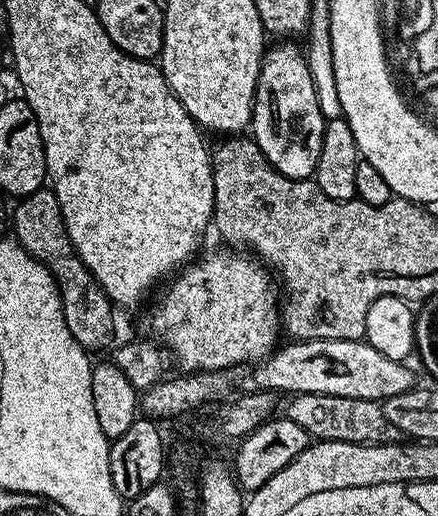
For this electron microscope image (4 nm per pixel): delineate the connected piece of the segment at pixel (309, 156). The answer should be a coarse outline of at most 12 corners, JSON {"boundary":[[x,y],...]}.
{"boundary":[[306,54],[261,59],[251,136],[278,171],[316,174],[326,119]]}

